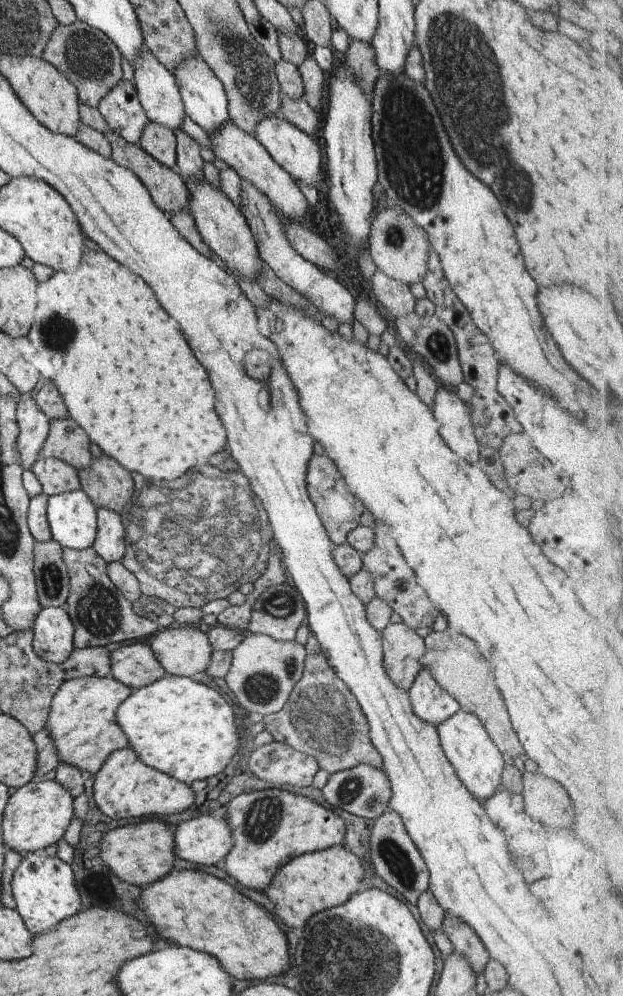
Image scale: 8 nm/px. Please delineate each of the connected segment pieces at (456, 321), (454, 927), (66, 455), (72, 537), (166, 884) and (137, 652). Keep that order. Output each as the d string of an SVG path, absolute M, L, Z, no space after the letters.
M434 250L428 254L428 272L422 281L427 292L427 297L434 302L436 306L435 315L444 319L448 328L452 330L456 346L457 357L462 369L463 378L475 388L475 395L471 398L470 418L474 424L476 438L480 448L482 446L492 446L494 450L499 450L502 442L510 432L518 433L520 424L512 410L512 406L506 402L505 398L497 390L498 370L500 362L494 347L490 341L474 324L472 317L464 304L444 276L440 259Z
M448 914L444 917L442 927L446 932L446 936L448 936L448 940L454 946L453 952L464 956L477 975L484 973L490 960L490 954L482 944L480 936L474 932L474 928L468 926L458 916Z
M49 419L50 432L39 452L40 459L58 458L73 466L77 471L88 468L93 456L91 440L84 428L75 420Z
M81 488L50 495L47 514L52 539L62 547L93 548L98 530L97 507Z
M172 869L164 878L143 886L140 908L160 938L216 957L228 975L238 980L274 978L288 968L285 928L236 888L200 870Z
M149 641L120 645L110 655L110 668L110 676L130 689L144 688L167 675L156 660Z

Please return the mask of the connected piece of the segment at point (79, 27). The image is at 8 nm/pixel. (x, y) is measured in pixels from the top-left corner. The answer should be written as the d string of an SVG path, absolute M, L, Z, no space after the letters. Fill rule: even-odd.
M78 19L69 25L58 24L50 38L43 59L76 87L81 104L98 108L100 100L122 79L122 55L116 44L97 28Z

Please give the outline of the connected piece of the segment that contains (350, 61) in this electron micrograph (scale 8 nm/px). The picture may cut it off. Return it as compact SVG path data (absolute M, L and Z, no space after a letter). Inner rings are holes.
M350 38L344 62L356 76L356 82L360 84L360 88L364 90L364 94L371 101L374 84L376 84L376 80L379 80L378 76L381 74L376 62L374 46L364 40Z

